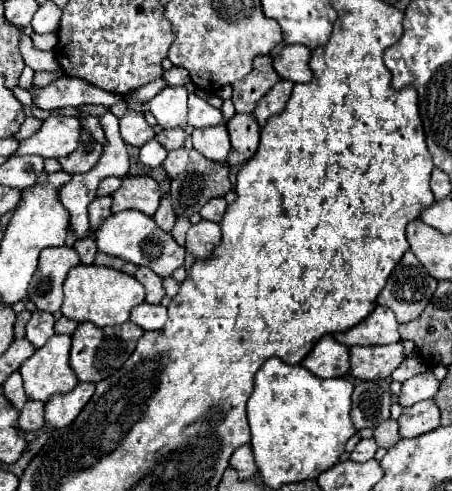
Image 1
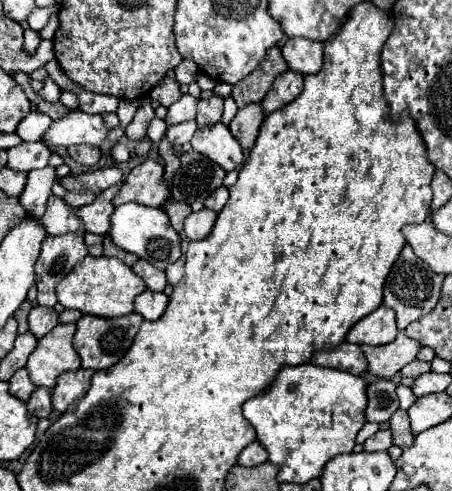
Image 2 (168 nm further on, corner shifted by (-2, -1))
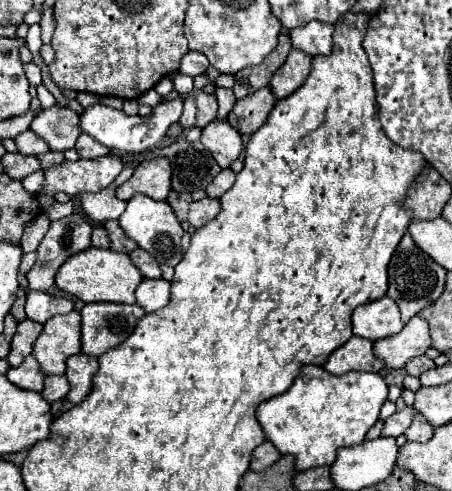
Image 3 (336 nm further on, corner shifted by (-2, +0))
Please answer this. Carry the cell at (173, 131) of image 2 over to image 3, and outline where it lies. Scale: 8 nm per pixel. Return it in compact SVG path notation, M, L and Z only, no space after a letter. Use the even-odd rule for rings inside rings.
M188 96L184 98L184 112L180 116L180 124L184 128L192 128L196 122L196 102L194 102L194 96Z

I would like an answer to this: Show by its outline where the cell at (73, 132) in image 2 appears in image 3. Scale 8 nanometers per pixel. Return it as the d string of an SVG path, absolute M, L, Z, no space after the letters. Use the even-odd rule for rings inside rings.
M174 98L174 100L166 100L158 106L152 108L150 116L128 116L122 110L114 110L110 106L104 104L94 104L92 108L86 108L86 112L80 116L80 128L82 132L94 136L98 142L102 142L104 146L112 148L112 150L122 150L122 152L146 152L148 148L154 148L158 142L162 142L166 138L168 128L178 122L182 114L182 98Z

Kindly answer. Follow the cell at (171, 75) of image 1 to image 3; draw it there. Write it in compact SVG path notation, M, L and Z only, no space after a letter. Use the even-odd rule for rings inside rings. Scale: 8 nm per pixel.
M188 52L182 58L180 72L188 74L188 76L198 76L198 74L204 74L208 66L210 66L210 62L208 62L208 58L202 52Z

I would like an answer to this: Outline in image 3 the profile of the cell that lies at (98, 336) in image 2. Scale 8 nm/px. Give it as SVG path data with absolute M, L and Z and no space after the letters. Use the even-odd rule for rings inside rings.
M90 302L82 308L82 352L100 356L106 350L118 346L126 336L132 334L136 322L146 314L138 304L114 304L114 302Z

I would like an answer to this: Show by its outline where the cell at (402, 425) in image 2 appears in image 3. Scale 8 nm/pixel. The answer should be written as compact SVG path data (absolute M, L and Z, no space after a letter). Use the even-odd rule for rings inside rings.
M416 412L414 422L410 424L410 428L404 434L406 434L408 442L428 442L434 434L434 426L428 424L428 420L420 412Z

